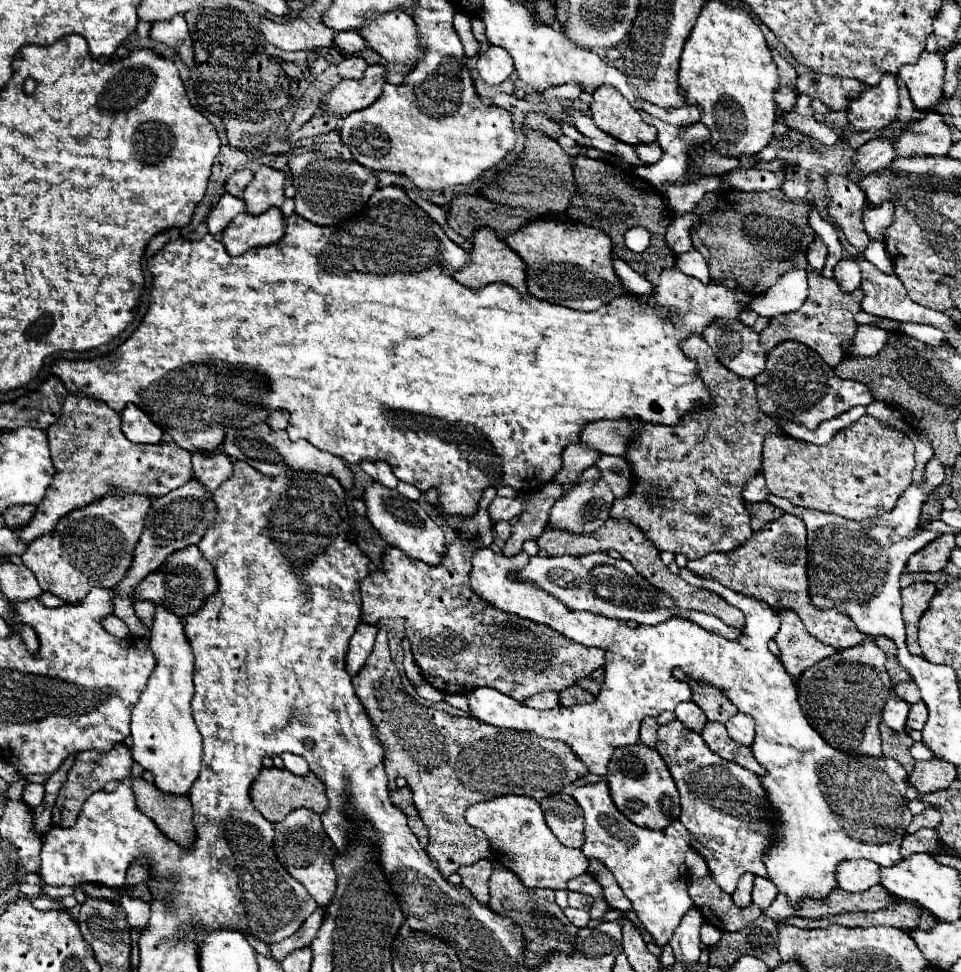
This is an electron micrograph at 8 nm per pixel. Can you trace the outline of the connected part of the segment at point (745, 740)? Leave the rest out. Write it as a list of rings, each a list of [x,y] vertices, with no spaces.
[[[735,714],[733,718],[729,718],[727,722],[725,722],[725,726],[727,726],[727,732],[729,732],[729,736],[735,740],[735,742],[739,742],[739,744],[745,744],[745,746],[751,746],[751,742],[753,742],[753,738],[755,738],[755,722],[753,722],[753,718],[749,716],[749,714]]]

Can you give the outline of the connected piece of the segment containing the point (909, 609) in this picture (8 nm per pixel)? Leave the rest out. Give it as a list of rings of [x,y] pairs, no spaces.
[[[913,582],[901,590],[901,596],[903,596],[901,612],[907,628],[907,648],[915,656],[921,656],[921,648],[917,644],[917,622],[925,612],[925,608],[929,606],[929,600],[933,598],[935,592],[937,588],[931,582]]]

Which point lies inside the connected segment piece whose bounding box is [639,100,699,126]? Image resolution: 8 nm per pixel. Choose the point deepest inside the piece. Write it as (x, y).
(686, 114)

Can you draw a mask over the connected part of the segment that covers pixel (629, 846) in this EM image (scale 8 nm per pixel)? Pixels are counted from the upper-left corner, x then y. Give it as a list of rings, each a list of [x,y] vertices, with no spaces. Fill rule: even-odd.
[[[605,780],[579,786],[573,792],[573,798],[579,802],[585,816],[585,844],[581,852],[587,858],[603,862],[615,874],[619,886],[633,902],[633,912],[641,918],[641,924],[651,934],[653,942],[669,940],[679,926],[681,916],[693,906],[693,900],[687,894],[687,882],[681,874],[681,868],[687,870],[685,854],[691,848],[685,826],[679,820],[673,820],[665,830],[635,826],[625,820],[613,804]]]

